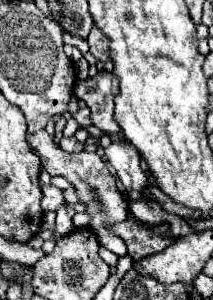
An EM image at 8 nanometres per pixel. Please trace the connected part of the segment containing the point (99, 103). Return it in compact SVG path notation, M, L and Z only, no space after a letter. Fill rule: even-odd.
M101 71L93 79L77 81L75 93L91 109L91 123L95 127L107 135L121 131L119 125L113 125L113 97L117 95L117 79L111 73Z

